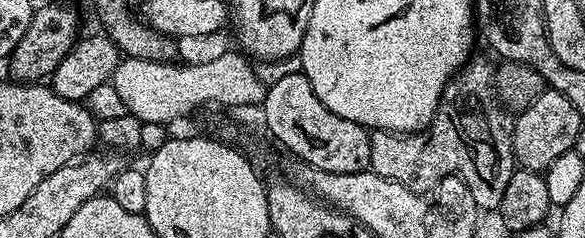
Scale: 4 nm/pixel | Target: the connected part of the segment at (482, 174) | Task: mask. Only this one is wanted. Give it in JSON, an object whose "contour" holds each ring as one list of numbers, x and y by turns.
{"contour":[[474,62,462,67,449,84,444,88,442,98,434,113,434,119,423,130,413,134,393,134,391,130,370,130,370,169,388,180,396,180,396,184,404,184,404,188,419,192,430,192,445,177,459,177,472,190,479,211,497,211,500,200,504,200,504,188,508,188,508,180,513,176,516,163,514,161,514,118,511,111,498,108,494,111,486,102,494,102,495,67,486,62]]}

